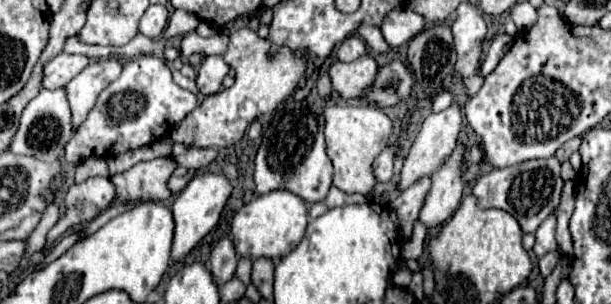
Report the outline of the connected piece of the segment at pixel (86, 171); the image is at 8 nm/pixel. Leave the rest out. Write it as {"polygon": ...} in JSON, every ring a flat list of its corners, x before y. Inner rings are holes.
{"polygon":[[89,157,89,159,83,159,81,165,77,167,77,173,75,173,75,181,85,181,87,175,89,177,95,177,95,175,101,175,101,177,109,177,109,169,107,169,107,163,103,157]]}

